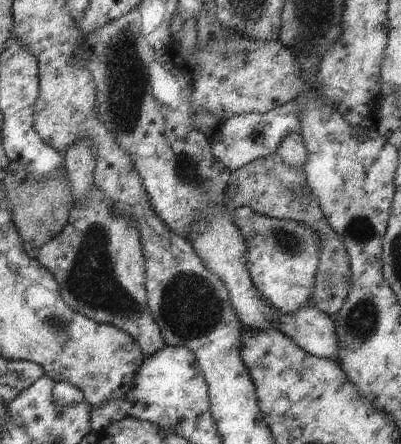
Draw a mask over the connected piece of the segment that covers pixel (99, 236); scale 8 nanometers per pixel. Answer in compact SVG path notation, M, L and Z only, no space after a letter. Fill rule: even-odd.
M95 185L90 188L84 201L77 201L72 207L71 215L63 231L56 238L44 243L36 258L39 265L51 272L59 286L63 301L72 310L94 322L114 325L128 333L139 344L144 356L164 348L166 345L161 332L147 306L145 262L136 220L120 213L112 200L106 198ZM78 216L85 218L84 233L75 229L74 224Z

